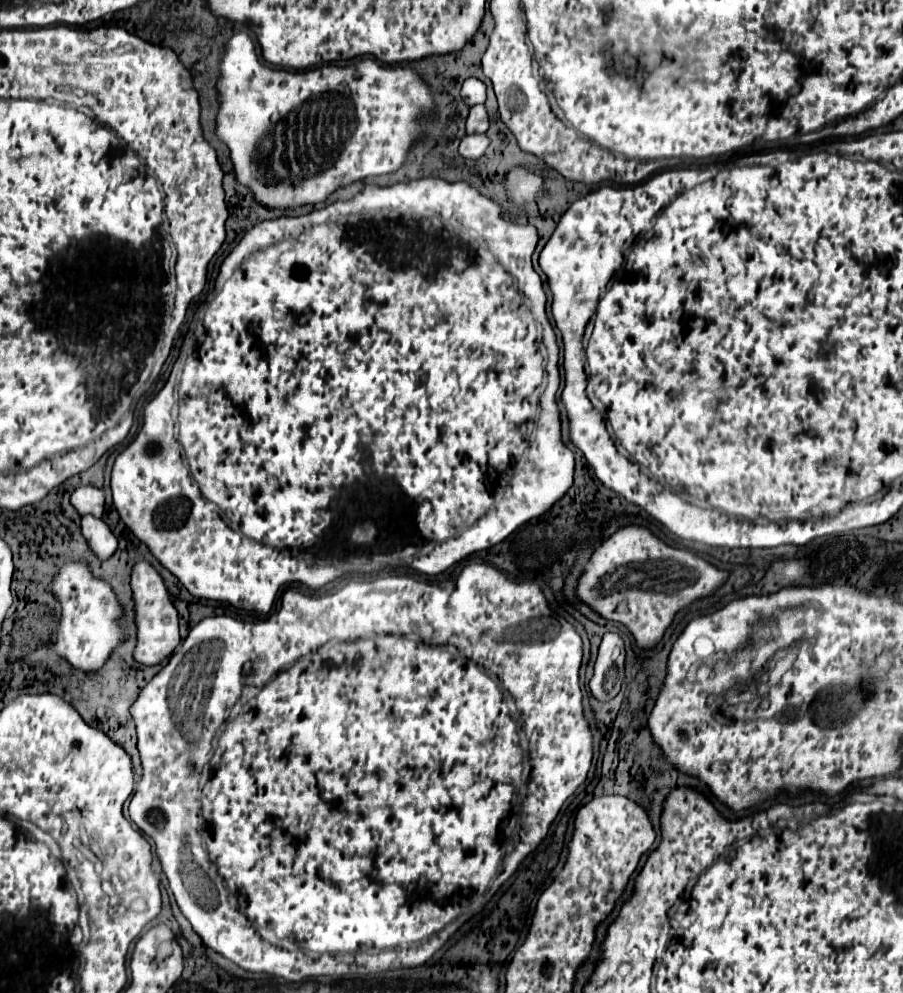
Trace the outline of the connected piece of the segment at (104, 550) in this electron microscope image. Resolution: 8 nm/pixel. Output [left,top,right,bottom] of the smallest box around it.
[81,516,117,560]

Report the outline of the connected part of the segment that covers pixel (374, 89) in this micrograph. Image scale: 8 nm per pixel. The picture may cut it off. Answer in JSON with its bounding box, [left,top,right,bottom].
[217,32,433,208]

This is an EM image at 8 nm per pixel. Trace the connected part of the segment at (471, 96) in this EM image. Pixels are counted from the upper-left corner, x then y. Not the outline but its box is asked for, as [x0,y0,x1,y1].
[461,78,485,106]

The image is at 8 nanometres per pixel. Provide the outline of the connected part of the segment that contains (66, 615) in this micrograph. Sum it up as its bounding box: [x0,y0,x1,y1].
[51,562,123,670]

